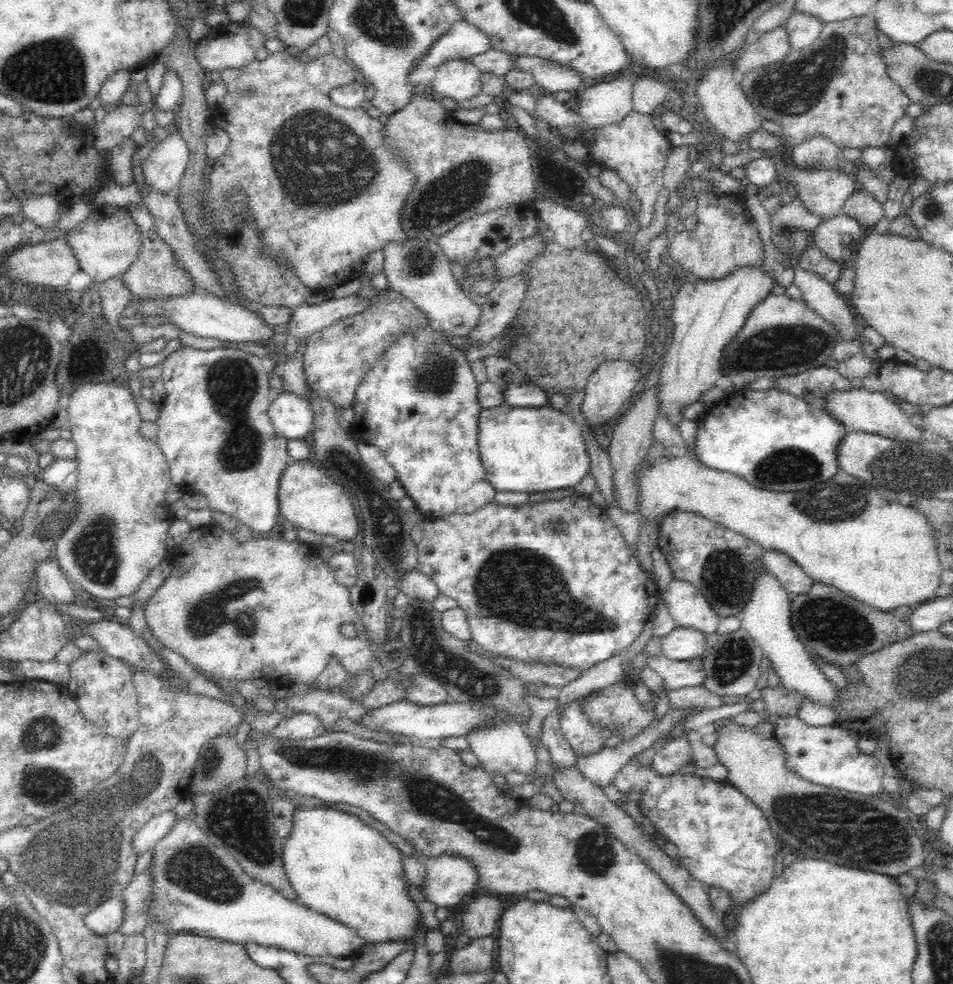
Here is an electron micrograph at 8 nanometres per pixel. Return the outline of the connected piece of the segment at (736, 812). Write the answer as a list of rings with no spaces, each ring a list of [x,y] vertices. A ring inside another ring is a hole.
[[[637,755],[635,756],[622,768],[614,778],[613,785],[620,791],[621,794],[624,796],[629,795],[630,793],[640,793],[641,798],[635,802],[636,807],[640,810],[640,813],[643,817],[650,820],[652,826],[656,830],[657,836],[662,836],[666,839],[666,842],[672,843],[676,846],[678,850],[678,859],[682,861],[682,864],[685,865],[686,870],[691,874],[691,876],[696,880],[698,880],[703,887],[708,890],[710,888],[722,889],[726,891],[731,897],[731,904],[732,906],[736,906],[738,910],[748,901],[755,899],[760,894],[766,892],[766,888],[770,888],[770,884],[772,884],[772,880],[774,880],[774,855],[777,852],[776,848],[776,840],[774,840],[774,836],[772,835],[772,831],[770,831],[770,827],[768,827],[768,822],[766,818],[762,815],[762,812],[753,804],[750,799],[746,798],[736,789],[734,786],[731,786],[728,783],[722,781],[714,781],[710,778],[699,778],[698,776],[694,775],[687,775],[684,772],[678,772],[672,774],[671,776],[662,777],[656,775],[652,766],[643,766],[637,760]]]

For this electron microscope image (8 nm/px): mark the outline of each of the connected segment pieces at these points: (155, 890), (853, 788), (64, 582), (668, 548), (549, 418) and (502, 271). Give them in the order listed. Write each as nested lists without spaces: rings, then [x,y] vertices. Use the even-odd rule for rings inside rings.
[[[190,796],[179,803],[174,812],[177,815],[176,823],[151,852],[148,869],[152,876],[152,904],[146,924],[154,920],[160,921],[169,929],[170,937],[181,932],[197,933],[205,937],[218,937],[223,941],[237,941],[244,945],[270,945],[311,956],[316,960],[326,955],[354,958],[366,945],[371,945],[345,924],[312,911],[298,899],[287,899],[268,884],[247,876],[240,863],[223,848],[212,844],[206,833],[196,825]]]
[[[796,715],[780,716],[773,726],[773,735],[785,749],[788,769],[802,779],[828,788],[836,788],[862,796],[883,793],[884,767],[876,756],[858,751],[860,733],[846,731],[836,724],[811,727]]]
[[[35,561],[35,586],[41,598],[50,605],[56,602],[75,602],[73,589],[75,585],[65,577],[56,561]]]
[[[672,511],[658,521],[657,548],[669,564],[673,578],[693,584],[718,613],[718,618],[740,615],[755,583],[755,558],[765,552],[739,532],[693,512]]]
[[[530,382],[502,386],[502,405],[482,409],[478,448],[487,479],[497,491],[546,492],[576,486],[590,470],[590,457],[579,421],[550,407],[547,392]]]
[[[537,232],[531,237],[514,243],[514,246],[510,246],[506,252],[496,257],[497,277],[508,280],[524,272],[525,266],[544,248],[544,242],[546,238]]]

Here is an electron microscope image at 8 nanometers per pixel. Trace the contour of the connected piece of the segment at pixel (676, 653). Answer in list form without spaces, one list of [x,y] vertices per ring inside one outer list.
[[[676,627],[662,637],[662,654],[670,660],[701,658],[709,649],[711,638],[698,629]]]

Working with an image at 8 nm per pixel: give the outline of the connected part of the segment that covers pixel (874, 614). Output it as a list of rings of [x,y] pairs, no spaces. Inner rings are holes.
[[[814,581],[808,592],[794,596],[790,602],[790,616],[794,632],[805,644],[805,648],[814,656],[832,663],[848,674],[851,680],[859,680],[856,662],[861,656],[869,655],[892,644],[904,640],[906,634],[916,632],[909,625],[910,608],[902,606],[890,612],[878,612],[854,598],[848,598],[844,592],[838,592],[832,586]]]

